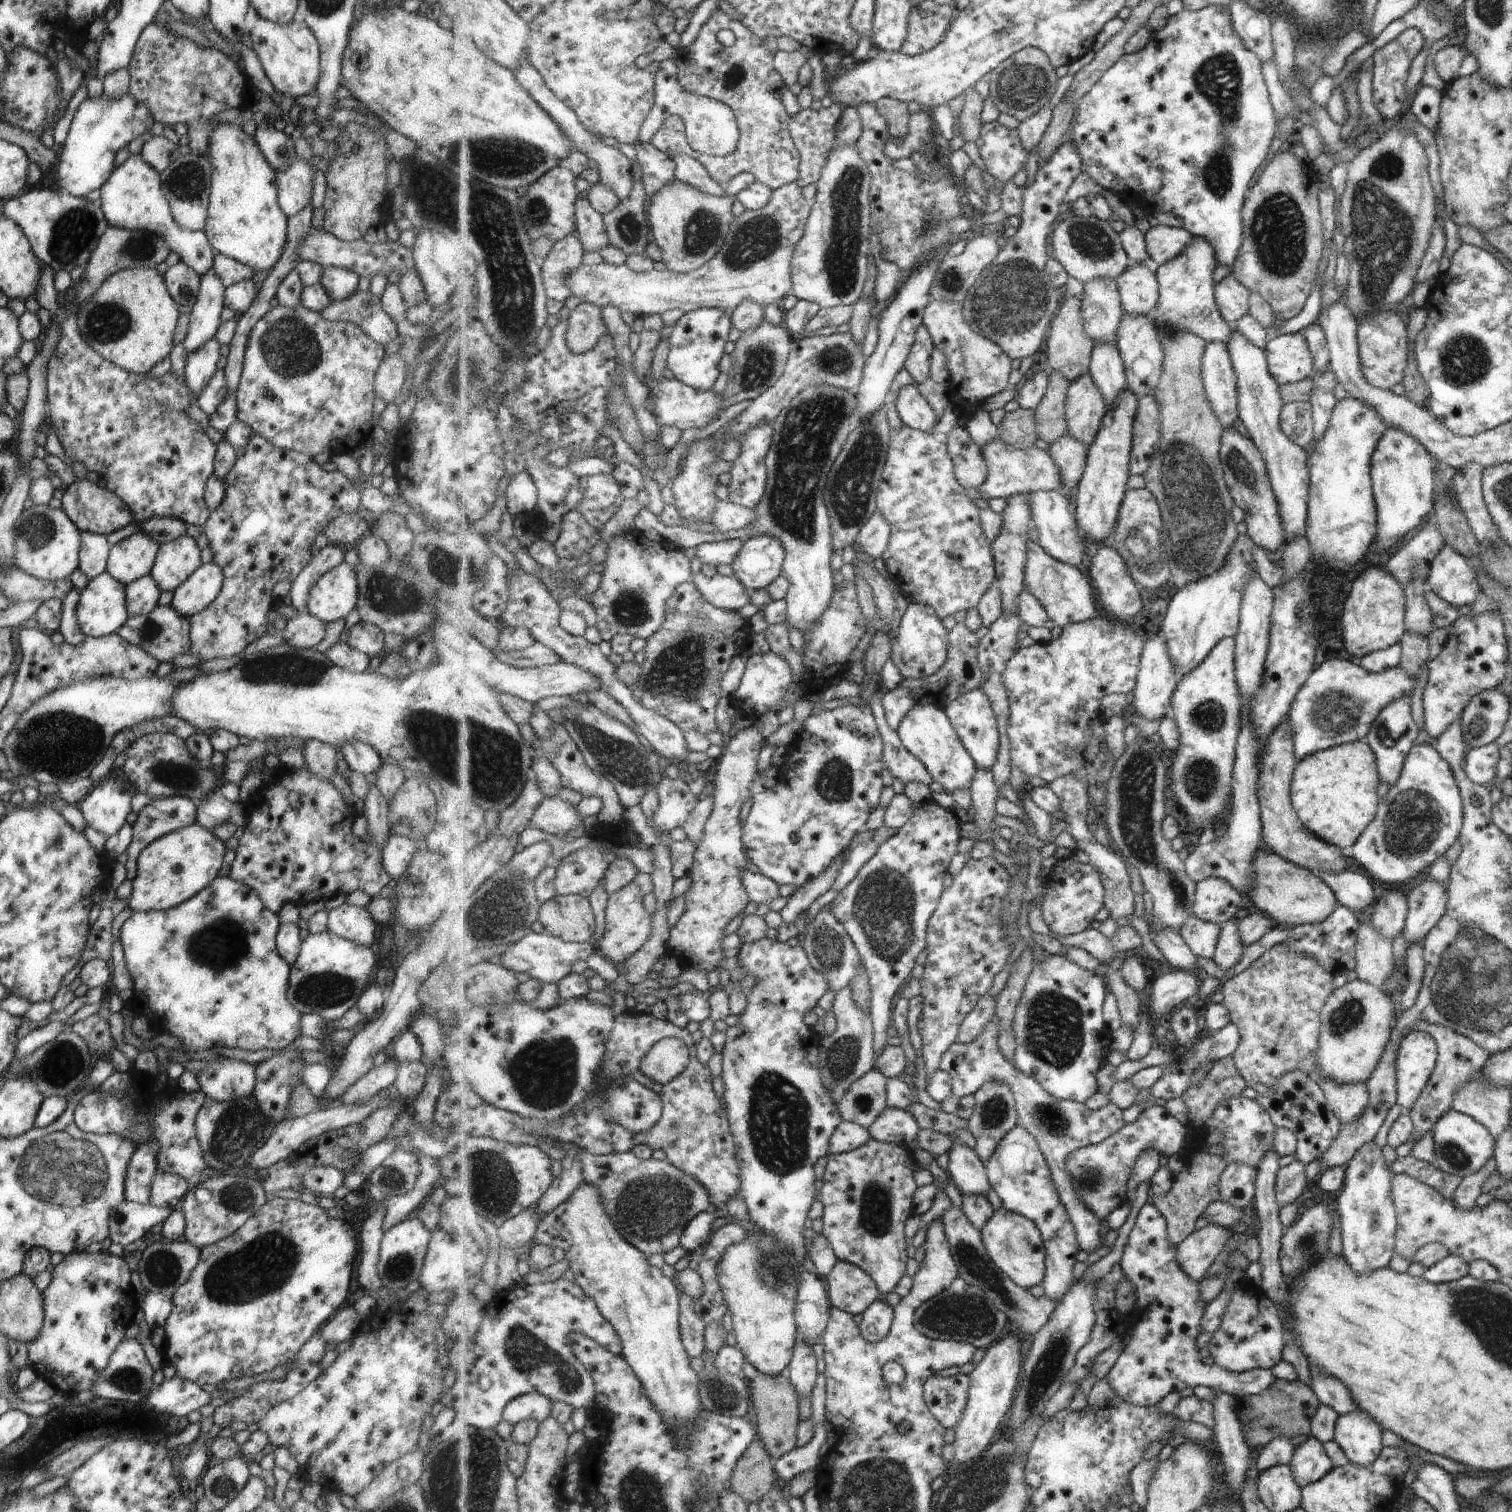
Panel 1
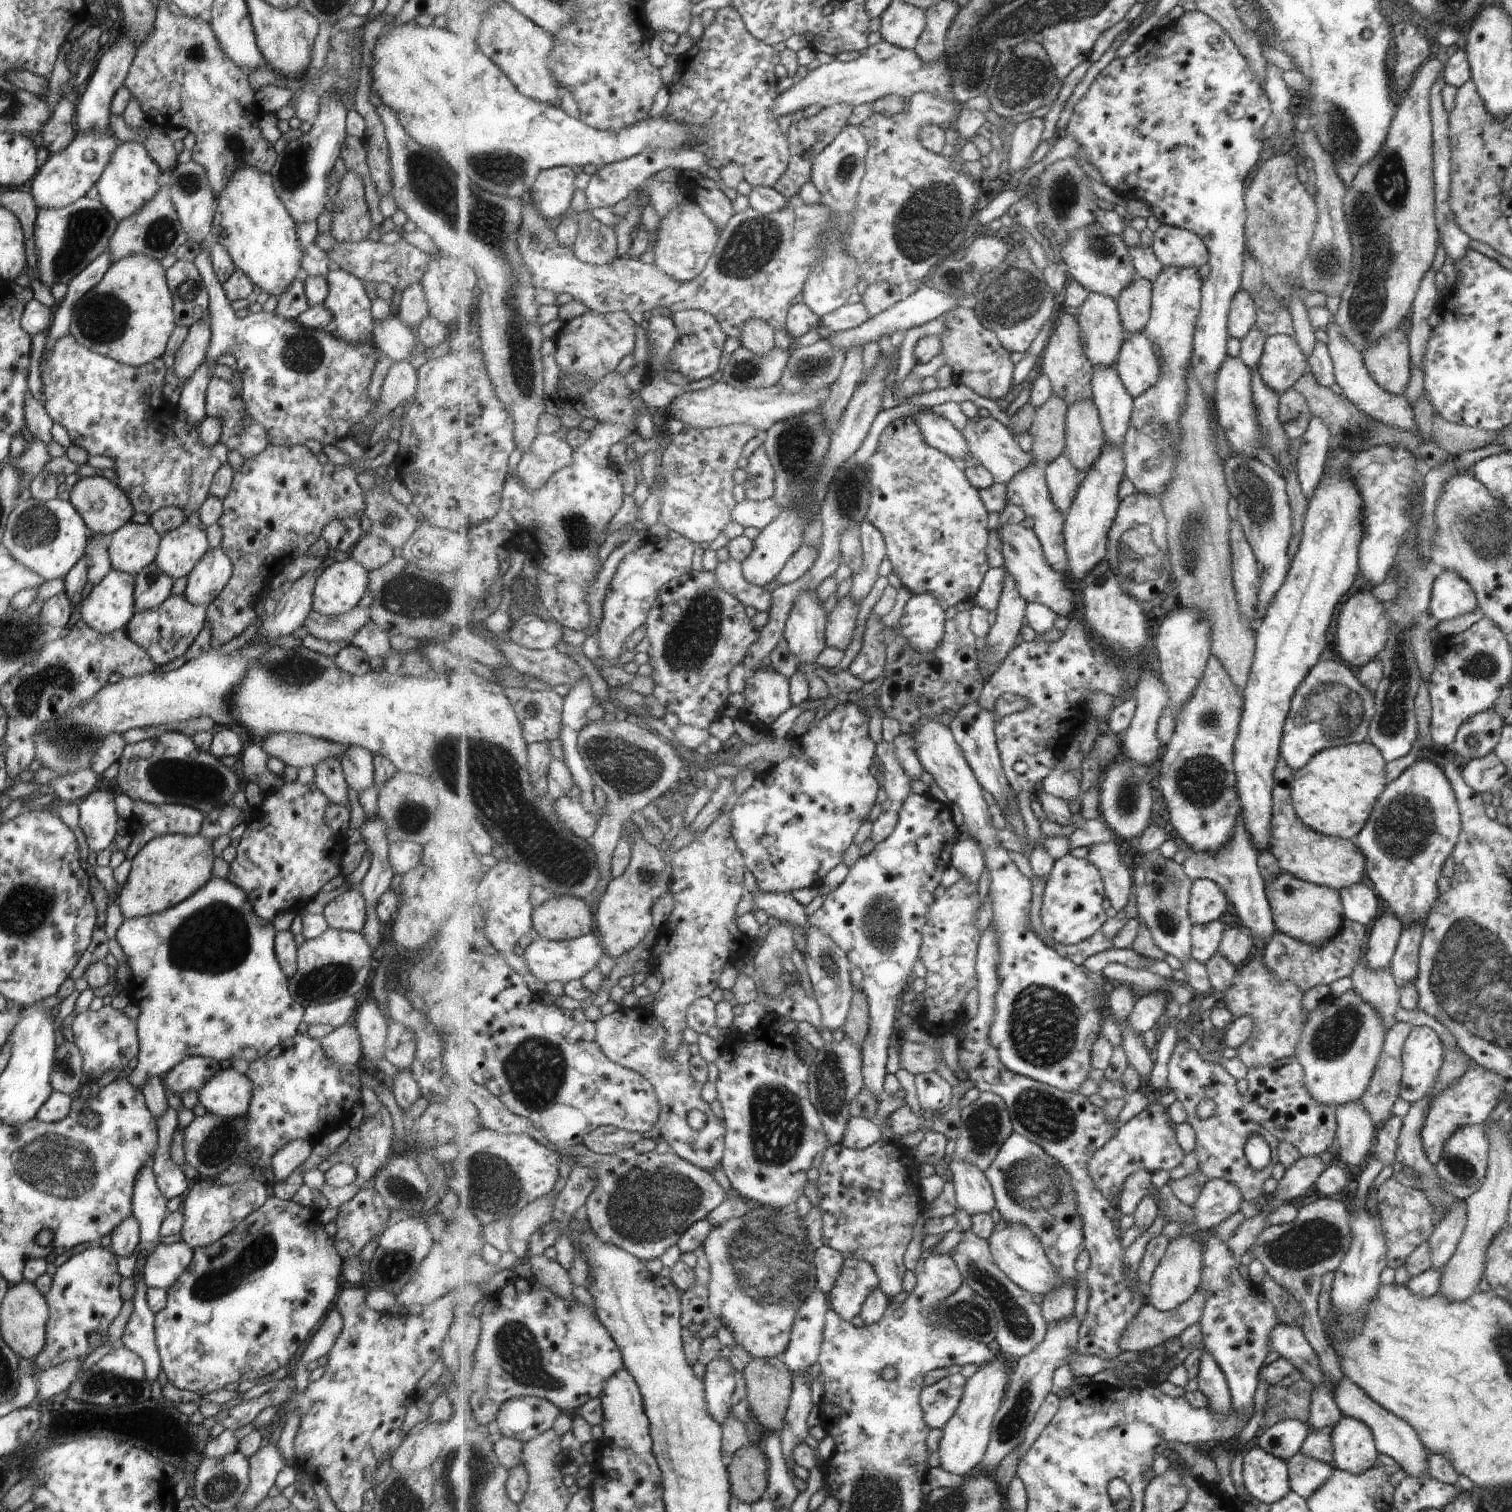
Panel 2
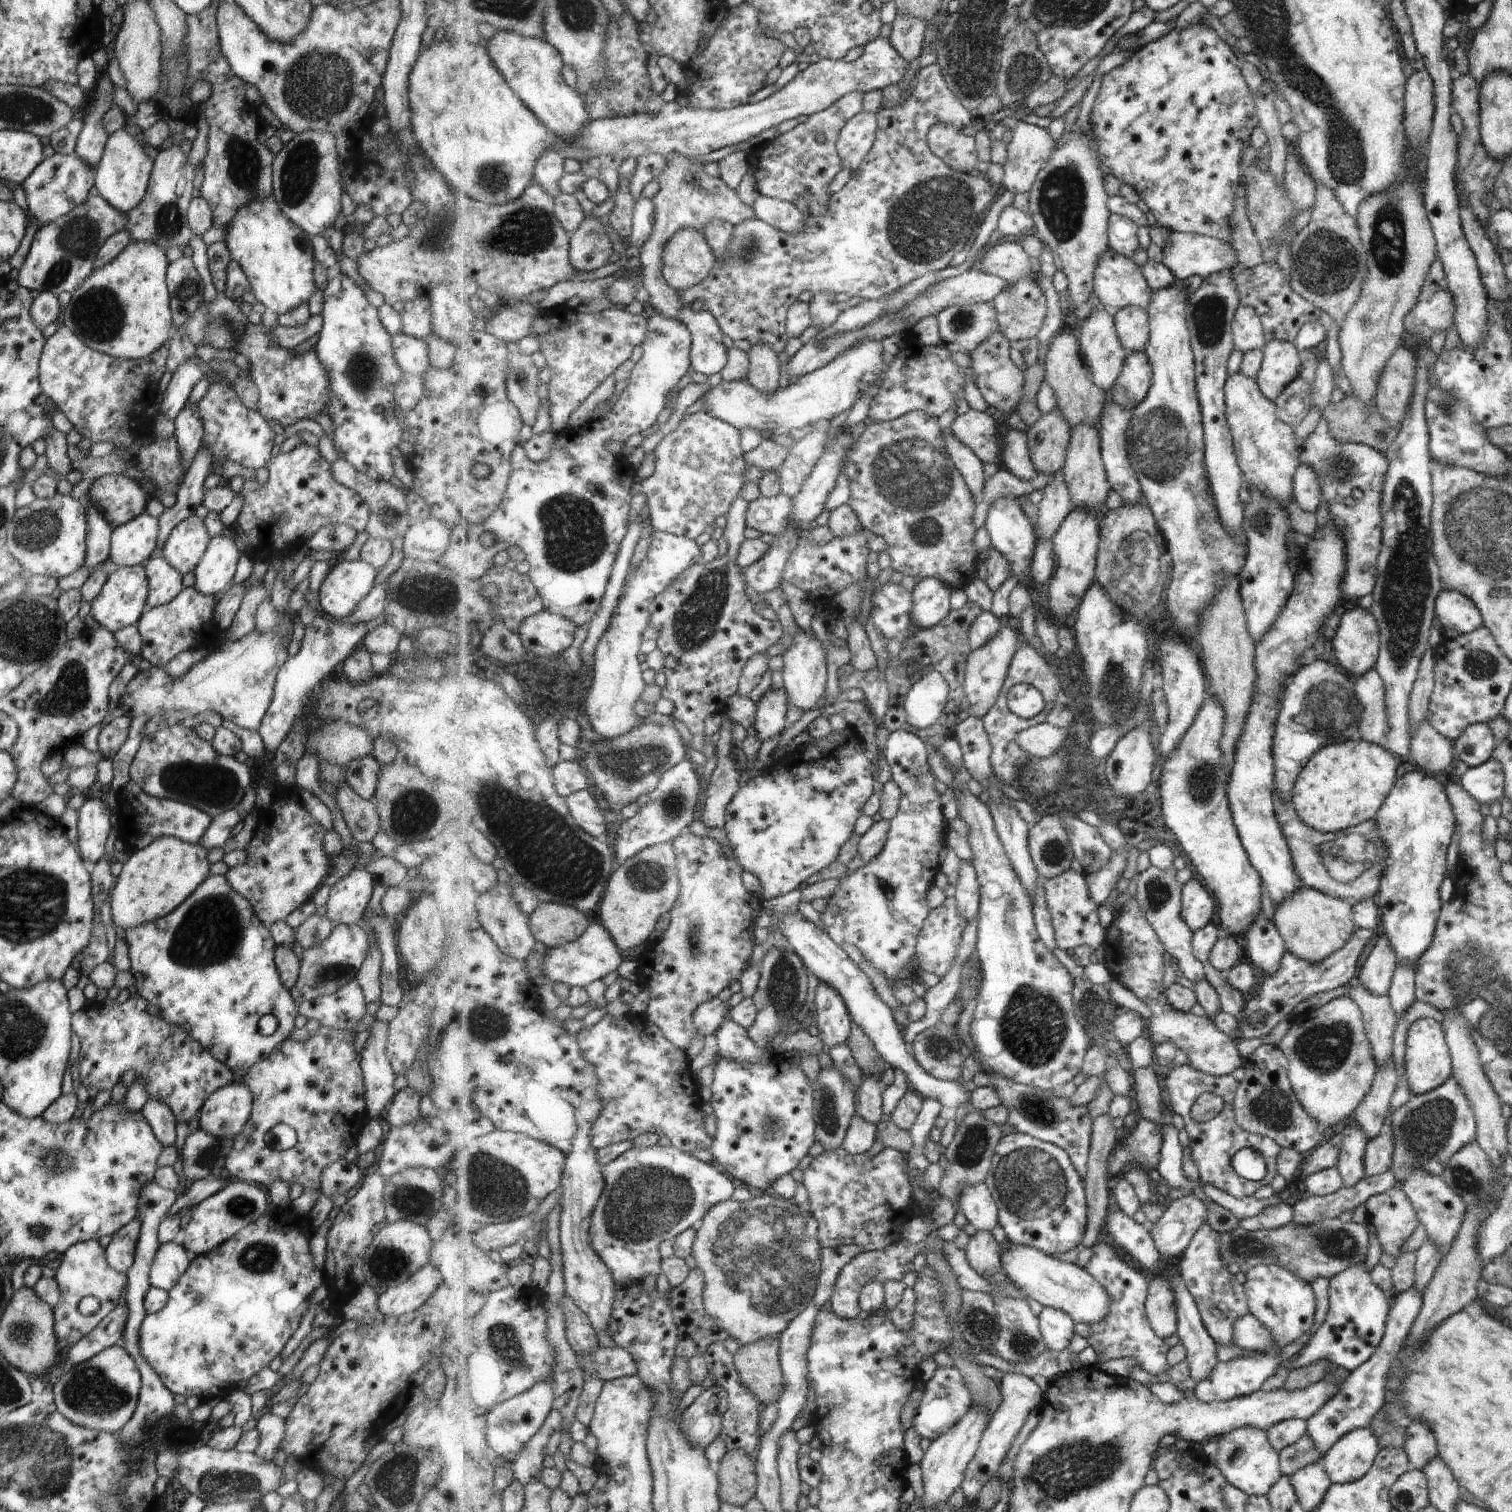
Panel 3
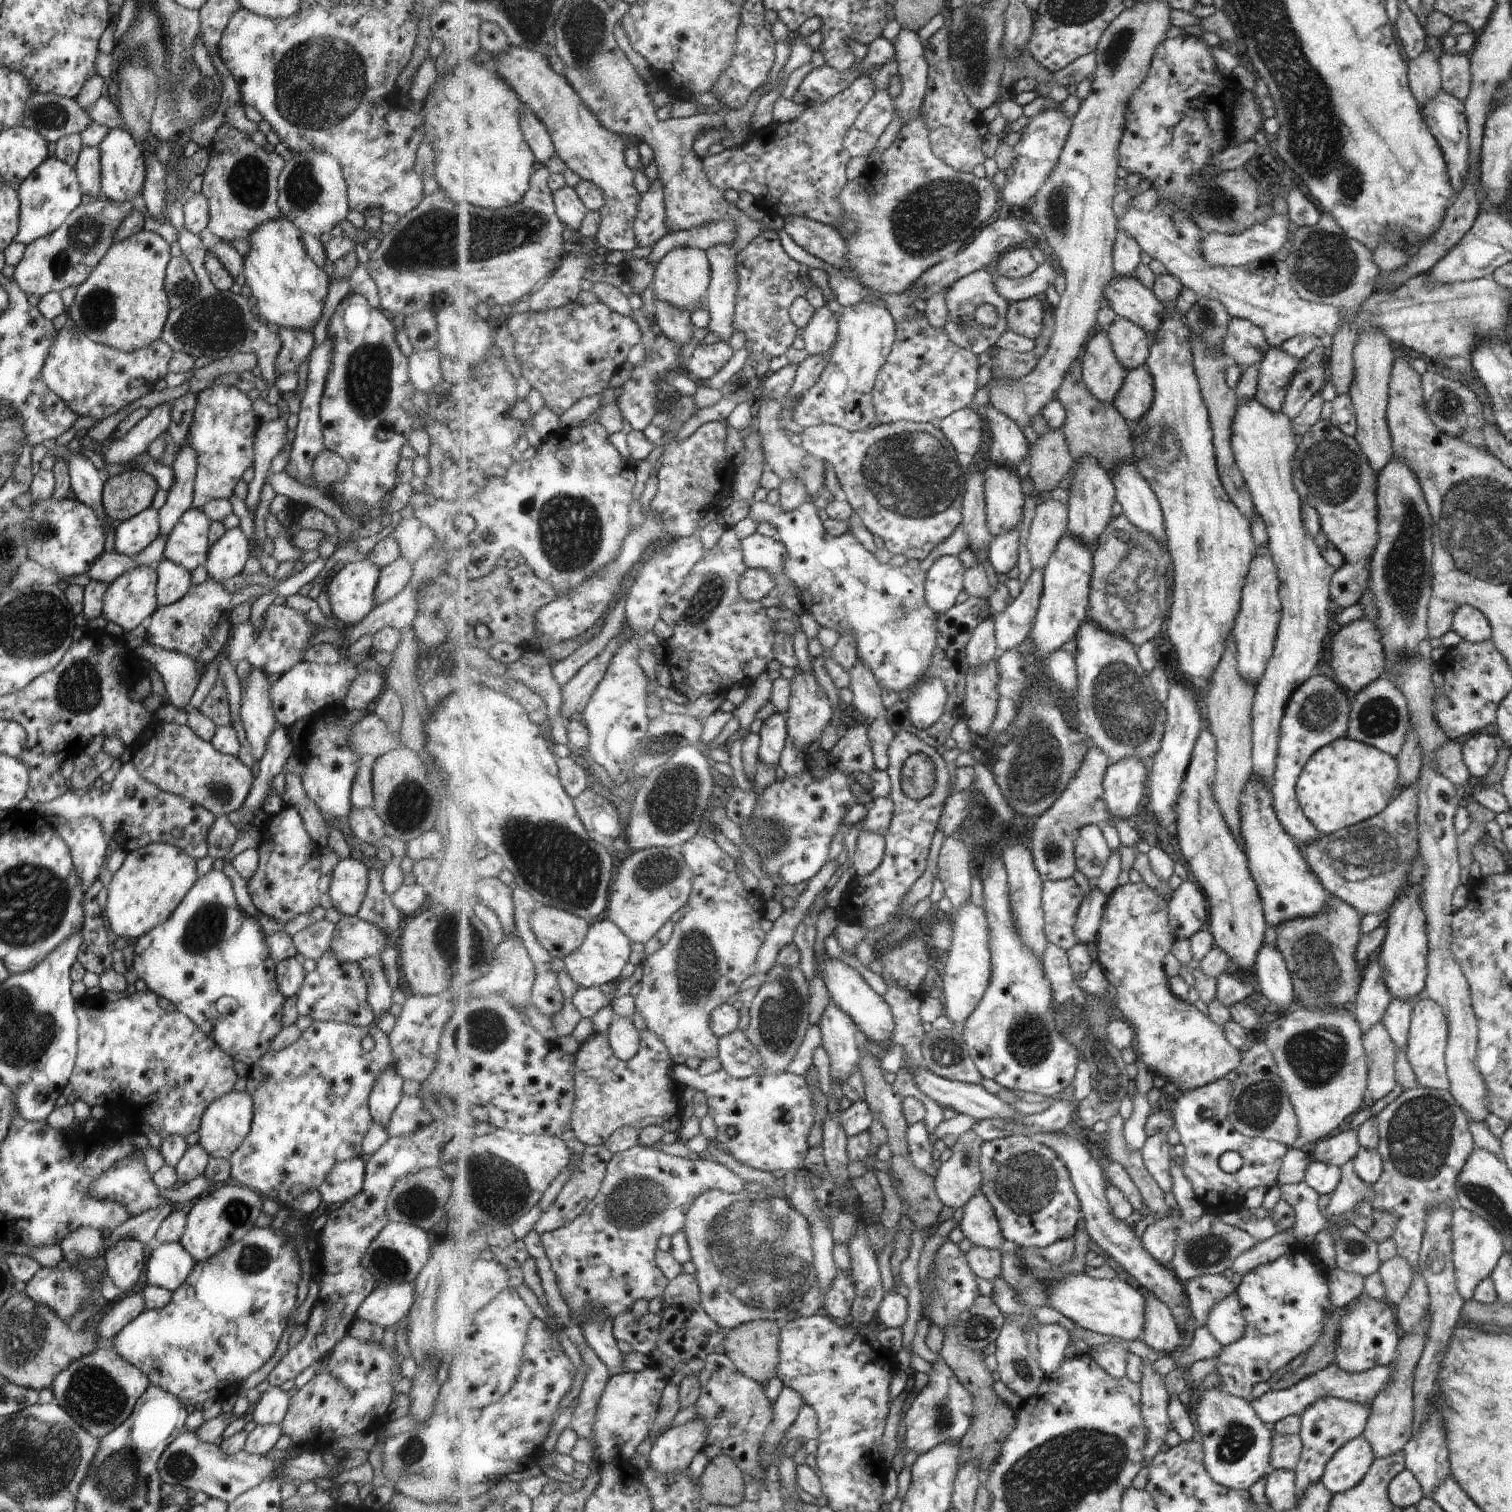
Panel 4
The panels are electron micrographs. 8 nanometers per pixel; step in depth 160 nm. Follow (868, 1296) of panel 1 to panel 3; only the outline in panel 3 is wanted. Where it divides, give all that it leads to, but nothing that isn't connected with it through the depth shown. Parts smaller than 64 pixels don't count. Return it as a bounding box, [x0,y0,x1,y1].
[828,1238,923,1319]

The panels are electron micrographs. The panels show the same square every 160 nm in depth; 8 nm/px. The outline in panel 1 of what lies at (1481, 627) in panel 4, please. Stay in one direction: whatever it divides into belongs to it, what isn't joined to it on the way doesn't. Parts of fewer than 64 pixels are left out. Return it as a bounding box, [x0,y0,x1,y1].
[1425,544,1480,606]

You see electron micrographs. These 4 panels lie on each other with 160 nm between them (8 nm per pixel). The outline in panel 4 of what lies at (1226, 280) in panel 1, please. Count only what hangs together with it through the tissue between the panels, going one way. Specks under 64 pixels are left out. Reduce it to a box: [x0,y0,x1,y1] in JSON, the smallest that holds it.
[1223,318,1271,368]

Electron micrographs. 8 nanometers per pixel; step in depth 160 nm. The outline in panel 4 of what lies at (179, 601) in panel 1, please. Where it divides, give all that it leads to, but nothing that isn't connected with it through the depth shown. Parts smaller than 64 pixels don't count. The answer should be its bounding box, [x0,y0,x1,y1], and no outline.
[202,527,249,582]

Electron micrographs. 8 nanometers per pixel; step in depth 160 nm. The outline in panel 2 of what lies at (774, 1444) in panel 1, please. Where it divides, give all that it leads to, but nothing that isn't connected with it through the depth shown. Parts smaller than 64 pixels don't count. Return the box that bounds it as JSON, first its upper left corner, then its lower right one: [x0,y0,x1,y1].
[742,1358,792,1433]

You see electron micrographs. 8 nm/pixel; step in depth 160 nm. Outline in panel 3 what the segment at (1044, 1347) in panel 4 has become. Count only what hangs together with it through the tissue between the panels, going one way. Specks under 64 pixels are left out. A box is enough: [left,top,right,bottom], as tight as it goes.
[1038,1307,1077,1354]

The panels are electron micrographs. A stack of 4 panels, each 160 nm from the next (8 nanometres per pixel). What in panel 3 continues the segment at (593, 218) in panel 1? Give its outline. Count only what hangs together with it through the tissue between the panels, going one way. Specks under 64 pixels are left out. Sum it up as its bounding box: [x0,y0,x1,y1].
[570,219,613,270]

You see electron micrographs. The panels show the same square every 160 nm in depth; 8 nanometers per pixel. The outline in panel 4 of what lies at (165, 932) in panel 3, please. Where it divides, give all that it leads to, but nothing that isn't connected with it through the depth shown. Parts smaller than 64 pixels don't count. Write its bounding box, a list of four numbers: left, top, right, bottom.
[127,870,285,1066]

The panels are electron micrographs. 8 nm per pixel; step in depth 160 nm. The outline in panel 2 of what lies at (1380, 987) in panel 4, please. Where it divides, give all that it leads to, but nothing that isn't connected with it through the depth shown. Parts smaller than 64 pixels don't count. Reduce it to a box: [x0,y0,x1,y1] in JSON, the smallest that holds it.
[1365,912,1402,968]

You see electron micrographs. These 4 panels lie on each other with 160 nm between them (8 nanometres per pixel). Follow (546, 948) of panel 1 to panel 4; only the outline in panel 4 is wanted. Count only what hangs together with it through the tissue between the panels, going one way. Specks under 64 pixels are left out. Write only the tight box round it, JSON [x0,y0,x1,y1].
[564,919,633,988]

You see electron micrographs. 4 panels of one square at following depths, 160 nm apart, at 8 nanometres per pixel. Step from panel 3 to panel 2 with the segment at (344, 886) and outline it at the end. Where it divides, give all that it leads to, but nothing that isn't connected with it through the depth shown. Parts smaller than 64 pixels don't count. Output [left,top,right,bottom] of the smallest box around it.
[321,889,365,933]

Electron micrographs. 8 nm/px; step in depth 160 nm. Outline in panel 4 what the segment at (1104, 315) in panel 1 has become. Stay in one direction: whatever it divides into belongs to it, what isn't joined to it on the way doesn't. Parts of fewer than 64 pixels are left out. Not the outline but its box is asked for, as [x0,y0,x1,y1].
[1081,331,1129,404]

